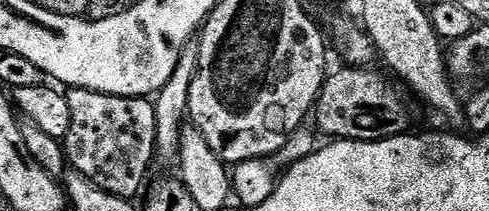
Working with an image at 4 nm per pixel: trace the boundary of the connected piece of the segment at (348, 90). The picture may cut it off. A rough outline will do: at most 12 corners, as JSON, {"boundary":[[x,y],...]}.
{"boundary":[[372,66],[341,67],[314,109],[333,141],[411,129],[414,96]]}

